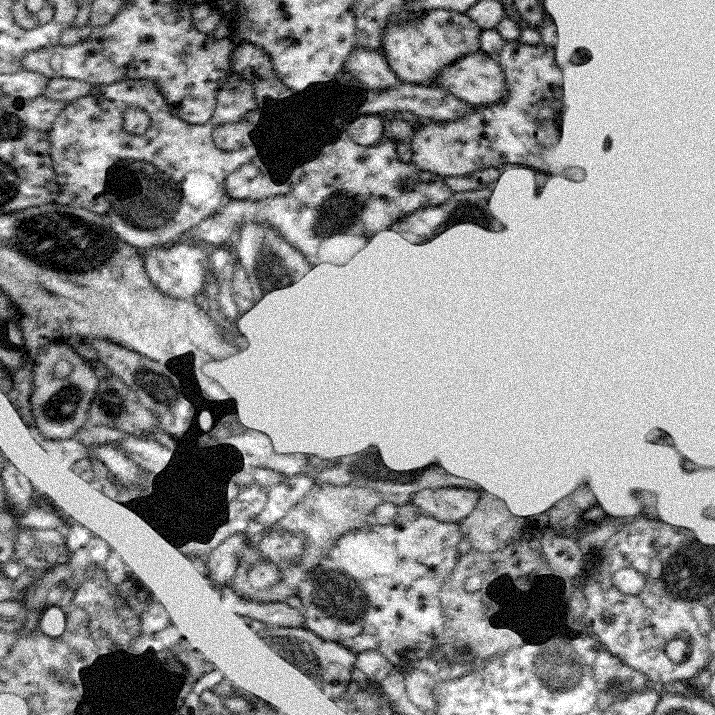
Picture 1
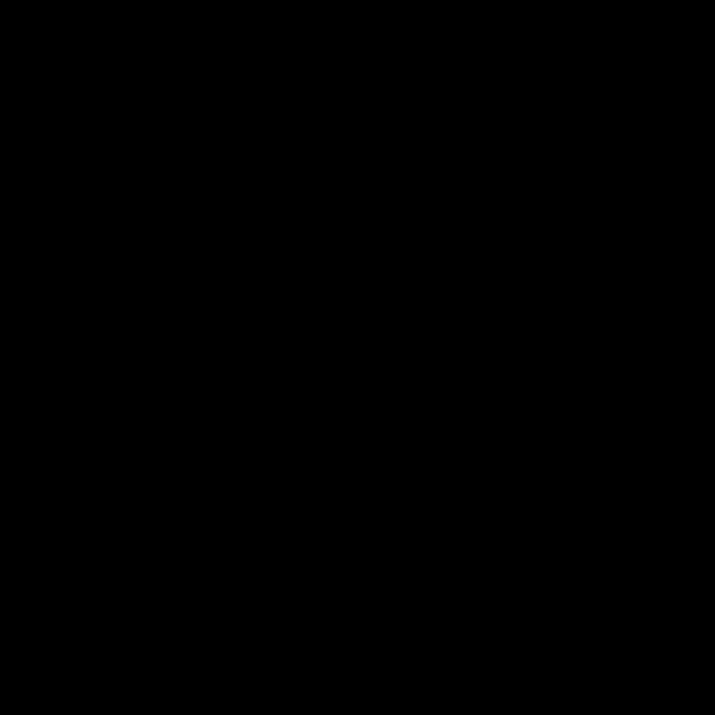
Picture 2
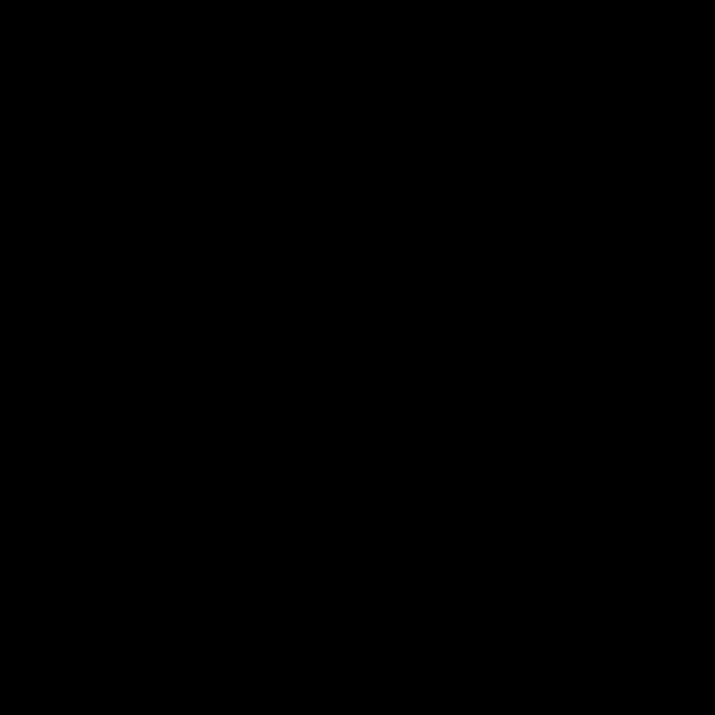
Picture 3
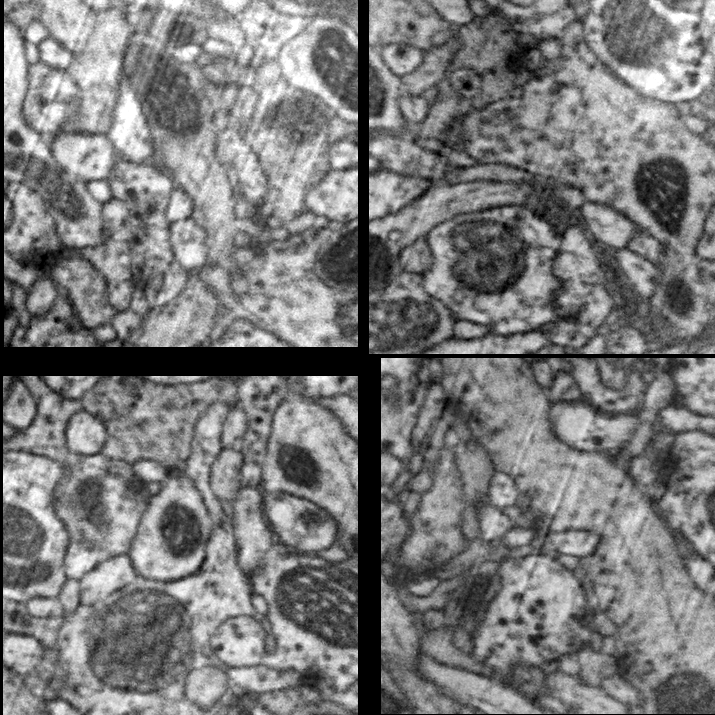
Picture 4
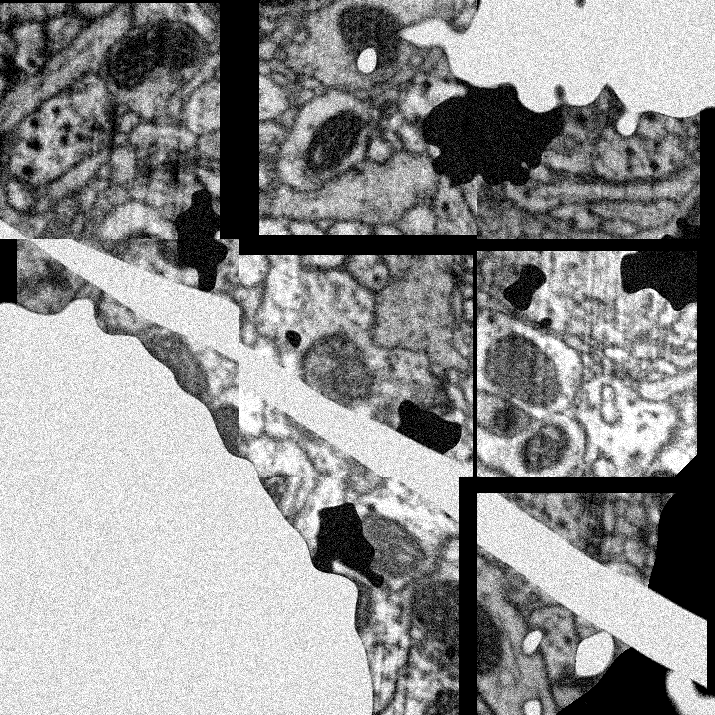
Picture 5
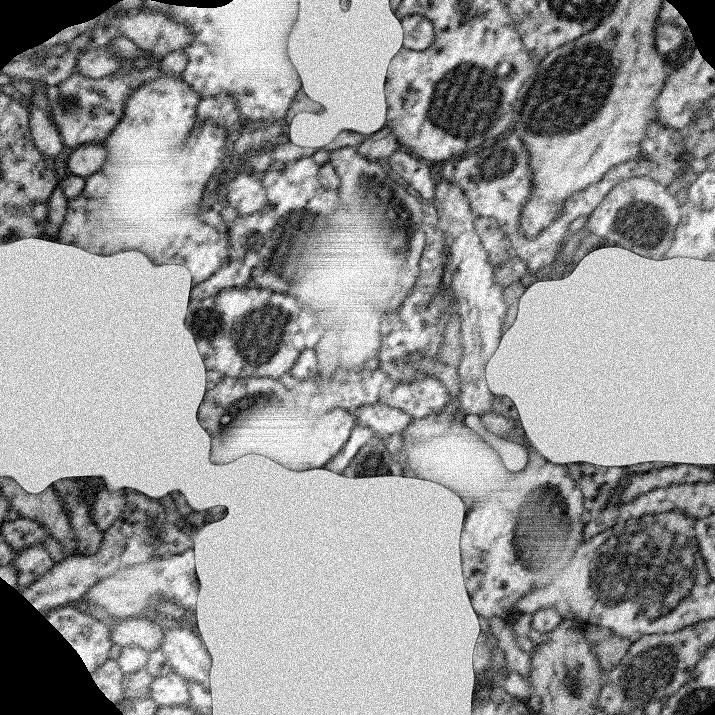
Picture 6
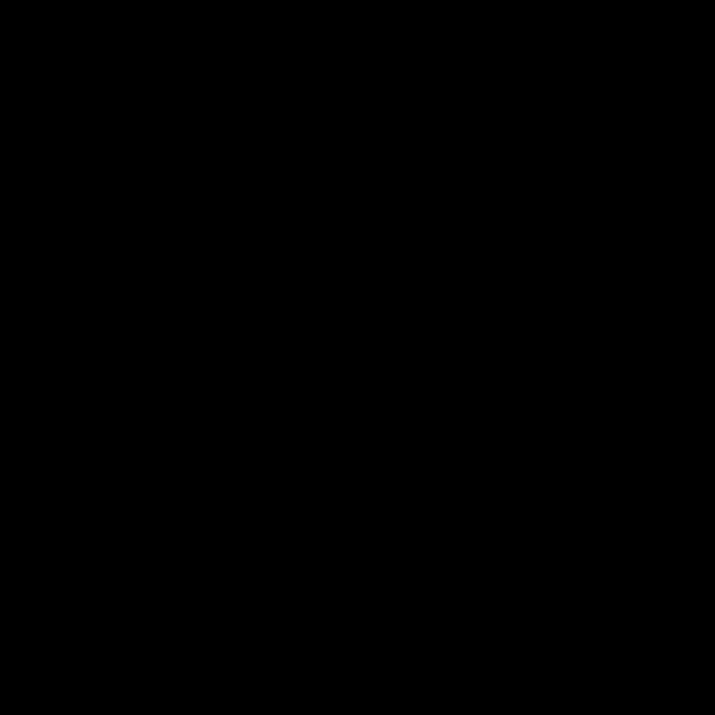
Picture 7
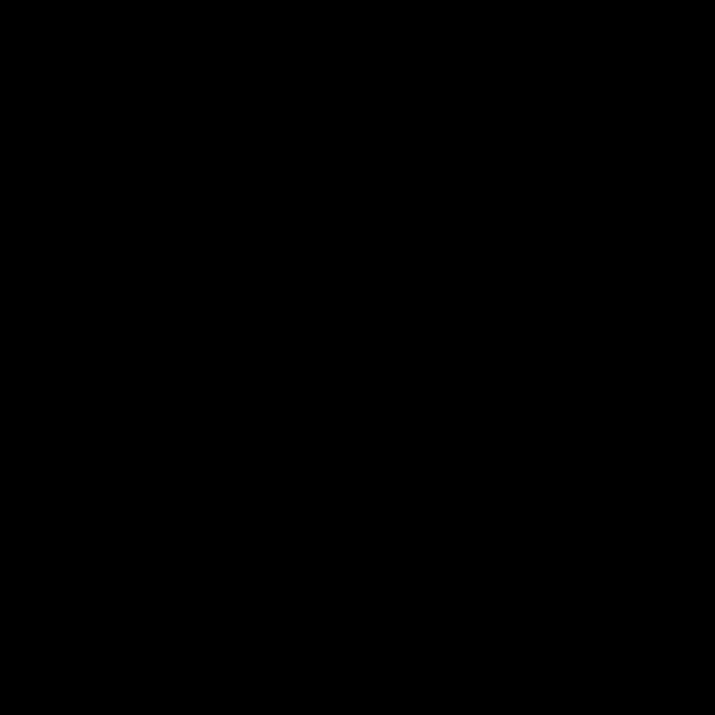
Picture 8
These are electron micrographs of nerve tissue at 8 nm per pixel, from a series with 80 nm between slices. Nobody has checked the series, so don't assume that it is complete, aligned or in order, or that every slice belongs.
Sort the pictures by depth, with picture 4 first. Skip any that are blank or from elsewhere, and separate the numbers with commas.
4, 5, 6, 1

